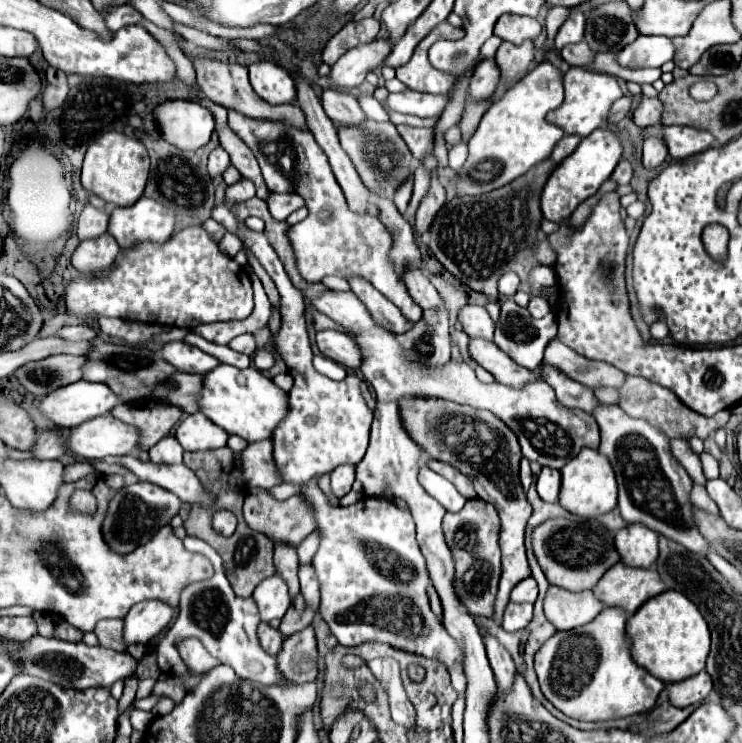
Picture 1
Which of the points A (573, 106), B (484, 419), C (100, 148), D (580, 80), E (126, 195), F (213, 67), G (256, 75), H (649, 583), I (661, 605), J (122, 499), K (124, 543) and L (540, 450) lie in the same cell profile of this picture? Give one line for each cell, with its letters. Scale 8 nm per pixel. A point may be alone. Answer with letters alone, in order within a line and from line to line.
A D
B
C E
F
G
H
I
J K
L

